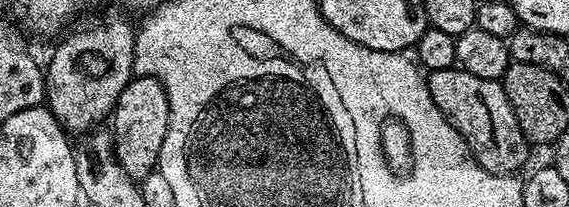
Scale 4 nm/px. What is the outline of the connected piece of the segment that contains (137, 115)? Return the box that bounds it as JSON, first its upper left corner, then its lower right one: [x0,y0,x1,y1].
[114,75,169,181]

